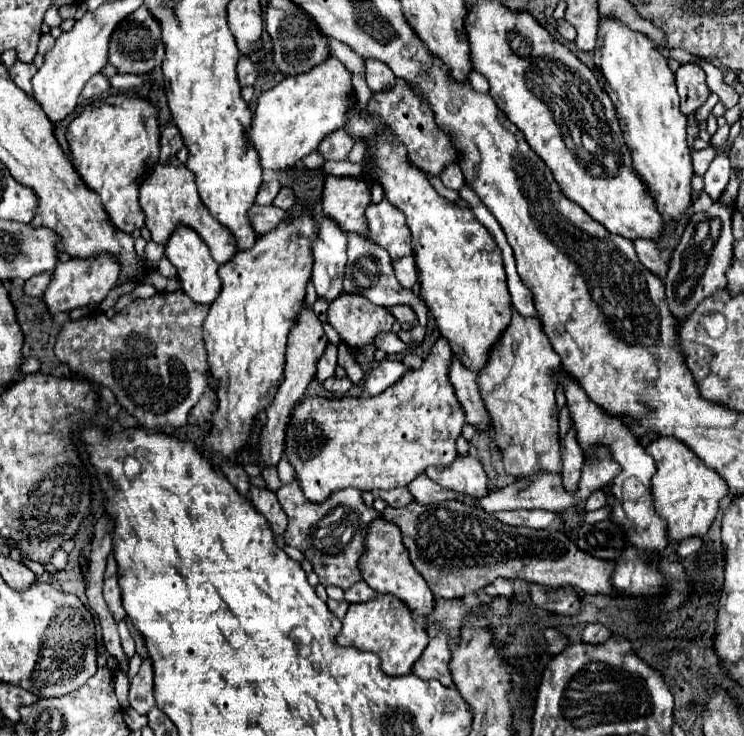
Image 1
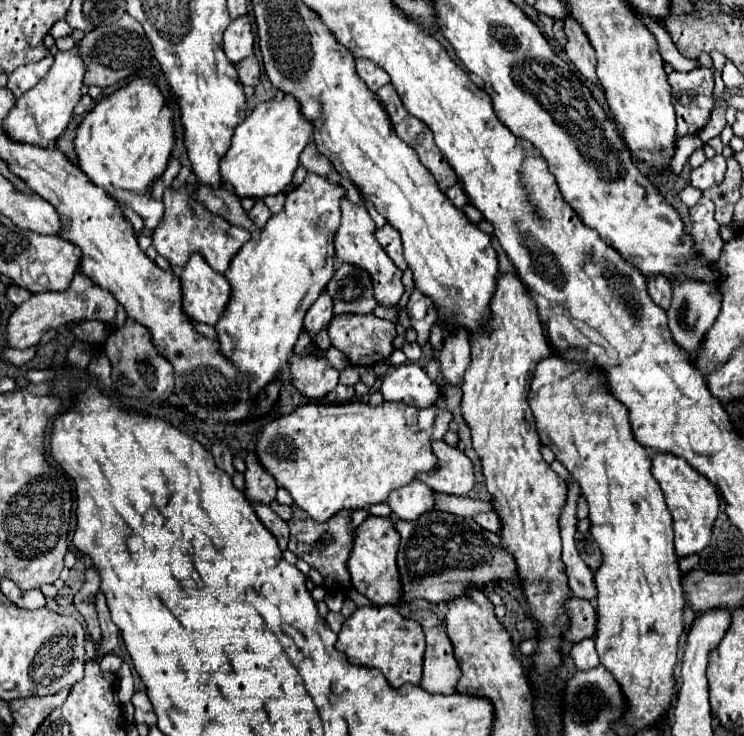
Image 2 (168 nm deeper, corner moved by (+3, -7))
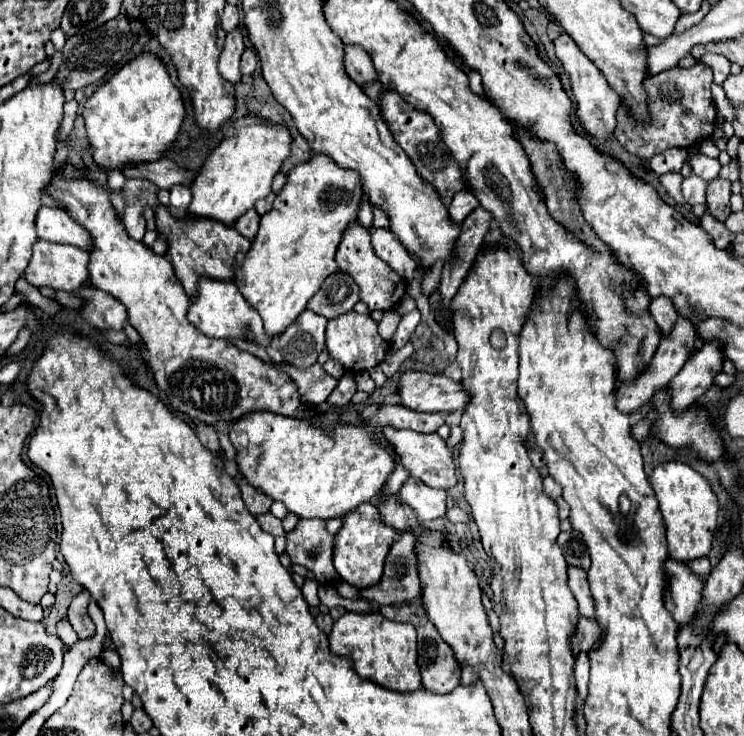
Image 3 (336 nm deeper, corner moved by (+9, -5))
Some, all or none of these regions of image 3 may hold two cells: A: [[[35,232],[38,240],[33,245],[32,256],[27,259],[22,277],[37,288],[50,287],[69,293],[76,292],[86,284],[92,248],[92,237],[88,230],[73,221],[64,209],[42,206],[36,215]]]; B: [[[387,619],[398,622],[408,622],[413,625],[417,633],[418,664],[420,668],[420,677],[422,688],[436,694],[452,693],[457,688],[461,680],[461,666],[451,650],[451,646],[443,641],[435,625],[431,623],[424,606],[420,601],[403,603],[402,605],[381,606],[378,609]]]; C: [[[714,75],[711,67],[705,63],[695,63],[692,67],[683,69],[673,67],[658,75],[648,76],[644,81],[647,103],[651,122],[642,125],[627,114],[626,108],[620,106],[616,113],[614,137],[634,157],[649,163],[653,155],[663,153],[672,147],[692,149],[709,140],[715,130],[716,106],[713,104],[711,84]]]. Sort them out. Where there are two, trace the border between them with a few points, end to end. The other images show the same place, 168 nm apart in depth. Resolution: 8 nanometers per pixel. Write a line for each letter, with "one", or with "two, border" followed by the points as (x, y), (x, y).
A: two, border (38, 239), (74, 244), (88, 252)
B: one
C: one

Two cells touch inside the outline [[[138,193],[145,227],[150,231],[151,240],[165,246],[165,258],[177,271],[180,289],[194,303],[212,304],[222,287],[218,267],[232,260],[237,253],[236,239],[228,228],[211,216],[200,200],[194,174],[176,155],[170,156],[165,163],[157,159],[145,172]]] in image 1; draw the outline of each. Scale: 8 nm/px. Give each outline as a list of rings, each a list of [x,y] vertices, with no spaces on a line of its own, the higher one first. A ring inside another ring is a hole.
[[[176,155],[170,156],[165,163],[157,159],[150,164],[142,183],[139,184],[138,193],[139,204],[145,215],[145,227],[150,231],[151,240],[154,242],[164,244],[177,224],[185,223],[198,233],[210,249],[212,259],[219,265],[226,264],[237,253],[236,239],[228,228],[211,216],[210,211],[200,200],[194,174],[178,160]]]
[[[178,223],[163,245],[165,246],[165,258],[177,271],[180,289],[194,300],[194,303],[212,304],[212,301],[220,294],[222,287],[217,273],[219,264],[212,259],[210,249],[198,236],[198,233],[185,223]]]

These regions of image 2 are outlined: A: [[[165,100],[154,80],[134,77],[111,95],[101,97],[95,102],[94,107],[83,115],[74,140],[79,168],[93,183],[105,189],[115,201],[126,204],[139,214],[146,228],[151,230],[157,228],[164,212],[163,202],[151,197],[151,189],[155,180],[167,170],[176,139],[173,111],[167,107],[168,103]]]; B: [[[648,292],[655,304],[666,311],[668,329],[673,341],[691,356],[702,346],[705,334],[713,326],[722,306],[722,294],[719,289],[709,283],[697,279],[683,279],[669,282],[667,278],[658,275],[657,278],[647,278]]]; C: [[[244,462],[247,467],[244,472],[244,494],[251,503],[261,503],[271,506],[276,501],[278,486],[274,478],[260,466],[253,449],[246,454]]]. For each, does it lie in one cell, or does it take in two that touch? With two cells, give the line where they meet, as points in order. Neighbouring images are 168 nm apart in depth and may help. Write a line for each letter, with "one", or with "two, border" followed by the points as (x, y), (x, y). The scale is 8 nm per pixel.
A: one
B: two, border (671, 282), (672, 297), (667, 311)
C: one

